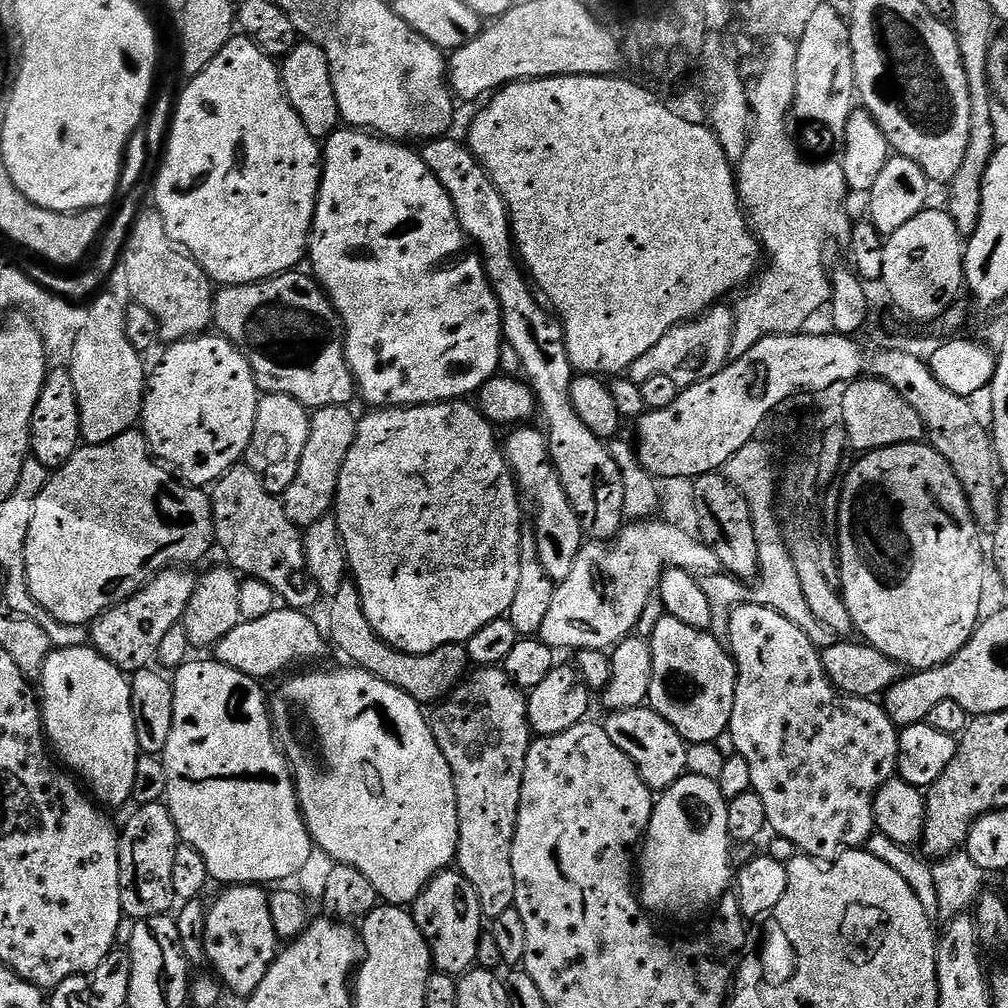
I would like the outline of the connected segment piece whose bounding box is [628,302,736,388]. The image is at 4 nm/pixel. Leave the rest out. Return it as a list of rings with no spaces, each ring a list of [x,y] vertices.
[[[725,303],[713,305],[699,318],[671,328],[662,336],[657,345],[652,346],[646,354],[631,364],[628,378],[639,386],[650,378],[665,376],[679,388],[696,385],[706,378],[723,371],[729,361],[730,342],[733,340],[736,313],[733,307],[726,307]]]

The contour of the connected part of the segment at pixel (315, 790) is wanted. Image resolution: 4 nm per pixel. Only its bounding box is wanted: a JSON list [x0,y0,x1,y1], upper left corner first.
[270,666,459,906]

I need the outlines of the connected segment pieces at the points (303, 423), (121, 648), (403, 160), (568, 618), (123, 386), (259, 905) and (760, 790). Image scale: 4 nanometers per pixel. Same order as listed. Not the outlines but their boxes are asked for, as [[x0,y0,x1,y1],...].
[[246,392,310,497],[90,566,197,674],[307,126,506,409],[539,518,721,650],[70,295,146,444],[204,884,278,998],[729,604,900,859]]

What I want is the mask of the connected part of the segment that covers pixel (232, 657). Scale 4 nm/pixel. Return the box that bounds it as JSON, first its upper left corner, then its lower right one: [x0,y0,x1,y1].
[215,606,330,682]

